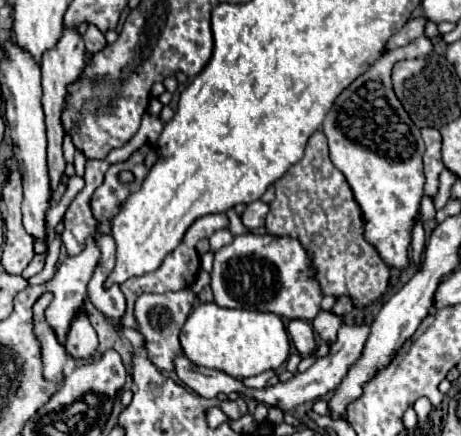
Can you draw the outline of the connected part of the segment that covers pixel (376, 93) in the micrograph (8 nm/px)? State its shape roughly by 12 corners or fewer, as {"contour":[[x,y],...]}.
{"contour":[[391,68],[351,82],[323,120],[329,156],[389,268],[409,264],[425,152]]}

